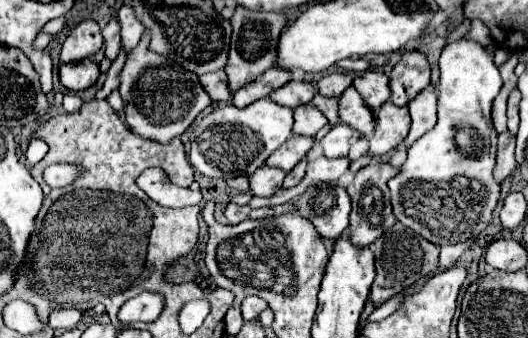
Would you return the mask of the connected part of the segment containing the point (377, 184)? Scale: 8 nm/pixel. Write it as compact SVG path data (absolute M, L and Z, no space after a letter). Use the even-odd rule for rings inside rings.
M372 163L364 169L360 169L354 177L354 181L348 185L348 195L352 199L352 213L350 213L350 239L358 247L368 247L372 245L384 229L390 229L396 219L392 215L392 205L390 205L390 189L386 185L388 179L392 179L398 173L396 167L390 163Z

